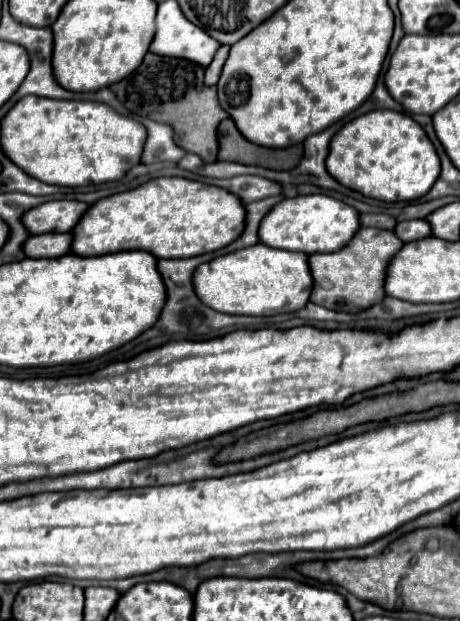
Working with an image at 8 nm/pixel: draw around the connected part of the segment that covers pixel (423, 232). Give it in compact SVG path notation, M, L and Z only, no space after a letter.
M405 220L405 222L399 222L399 224L395 226L395 234L397 234L403 242L415 242L415 240L433 236L431 226L429 226L429 222L425 222L425 220Z

